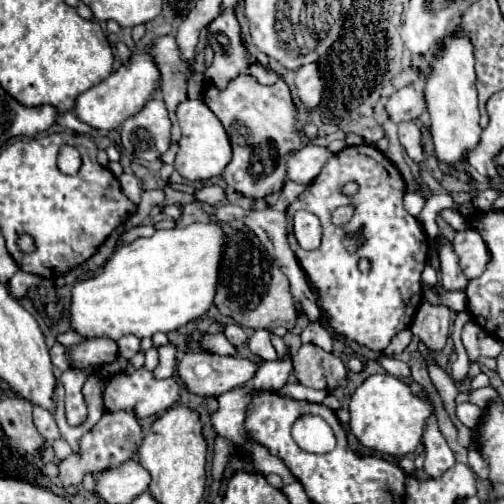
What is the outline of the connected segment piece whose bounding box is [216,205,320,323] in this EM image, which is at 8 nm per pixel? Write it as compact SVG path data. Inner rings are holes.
M222 205L218 211L216 211L216 217L220 219L220 222L232 222L232 219L238 219L238 221L244 221L248 223L248 227L258 235L258 239L264 243L268 255L276 261L276 265L282 269L282 273L290 279L290 285L292 285L292 293L294 297L302 303L302 309L304 313L308 315L310 321L318 321L320 319L320 311L316 307L316 301L314 301L314 295L310 293L310 287L306 285L306 279L304 279L304 273L288 245L288 239L286 239L286 213L284 211L276 211L272 207L264 209L264 211L244 211L242 207L234 207L234 205Z

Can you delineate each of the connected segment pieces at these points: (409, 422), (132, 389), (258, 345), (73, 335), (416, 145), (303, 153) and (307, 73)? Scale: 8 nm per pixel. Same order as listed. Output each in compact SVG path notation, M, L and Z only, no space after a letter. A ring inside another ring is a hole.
M370 375L352 395L350 429L358 441L378 453L404 457L420 447L428 419L434 415L434 403L428 397L412 393L410 385L394 375Z
M140 367L136 369L132 375L126 373L116 373L110 379L106 379L104 383L104 407L108 411L116 411L116 409L134 409L134 413L144 419L156 413L162 413L166 409L170 409L172 405L176 405L180 401L180 391L182 391L182 383L176 377L168 377L168 379L158 379L154 377L152 371Z
M256 329L254 335L250 337L248 341L248 347L254 355L258 355L260 359L264 361L274 361L276 359L276 351L272 347L272 341L270 341L270 331L268 329Z
M68 329L68 331L64 331L64 333L58 333L56 335L56 341L58 343L62 343L64 347L74 347L74 345L78 345L78 343L82 343L86 337L82 337L80 333L76 333L76 331L72 331L72 329Z
M414 121L400 123L398 125L398 137L400 137L400 143L406 149L408 157L414 163L422 163L424 161L424 151L422 151L422 145L420 145L420 129L418 129L418 123L414 123Z
M310 143L298 149L288 159L288 179L294 183L308 185L320 173L320 169L326 165L326 161L332 155L334 153L328 147L316 145L316 143Z
M316 61L308 63L308 65L302 65L298 69L298 73L296 73L296 89L298 89L298 95L300 95L304 105L314 109L322 99L324 87L326 87L326 79L324 79L324 75L322 75Z

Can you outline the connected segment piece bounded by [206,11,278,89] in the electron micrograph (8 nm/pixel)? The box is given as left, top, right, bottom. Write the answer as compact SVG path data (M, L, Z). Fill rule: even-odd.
M222 11L214 21L210 21L210 23L206 25L206 31L208 31L208 43L210 43L210 47L214 49L214 61L212 61L212 65L206 69L206 79L208 79L208 81L212 81L214 85L220 85L220 89L222 89L222 87L224 87L232 77L236 77L238 73L250 73L250 75L254 75L260 83L266 83L266 85L276 83L278 75L276 75L274 71L266 71L266 69L262 69L262 67L252 67L252 63L254 63L256 59L254 59L252 55L248 55L248 51L246 51L244 45L240 43L240 25L238 25L238 19L236 19L234 13Z

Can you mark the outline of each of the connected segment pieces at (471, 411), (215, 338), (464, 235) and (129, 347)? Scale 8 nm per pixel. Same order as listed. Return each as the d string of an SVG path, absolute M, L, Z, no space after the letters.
M464 401L458 405L458 419L466 425L466 427L474 427L478 423L482 415L482 409L470 401Z
M218 331L218 333L204 333L198 341L200 349L204 351L210 351L210 353L218 353L218 355L234 355L234 345L228 343L224 331Z
M474 229L458 231L452 245L456 249L456 255L460 259L460 265L464 269L466 279L480 277L480 273L484 273L488 261L492 259L490 249L486 247L482 235Z
M122 335L116 343L118 343L118 353L126 359L132 359L140 351L140 339L134 335Z

